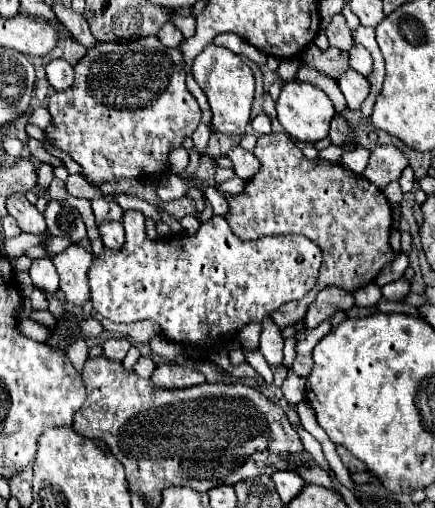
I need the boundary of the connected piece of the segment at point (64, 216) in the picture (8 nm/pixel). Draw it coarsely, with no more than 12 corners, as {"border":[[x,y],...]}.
{"border":[[50,200],[44,210],[48,232],[78,244],[86,236],[80,212]]}

